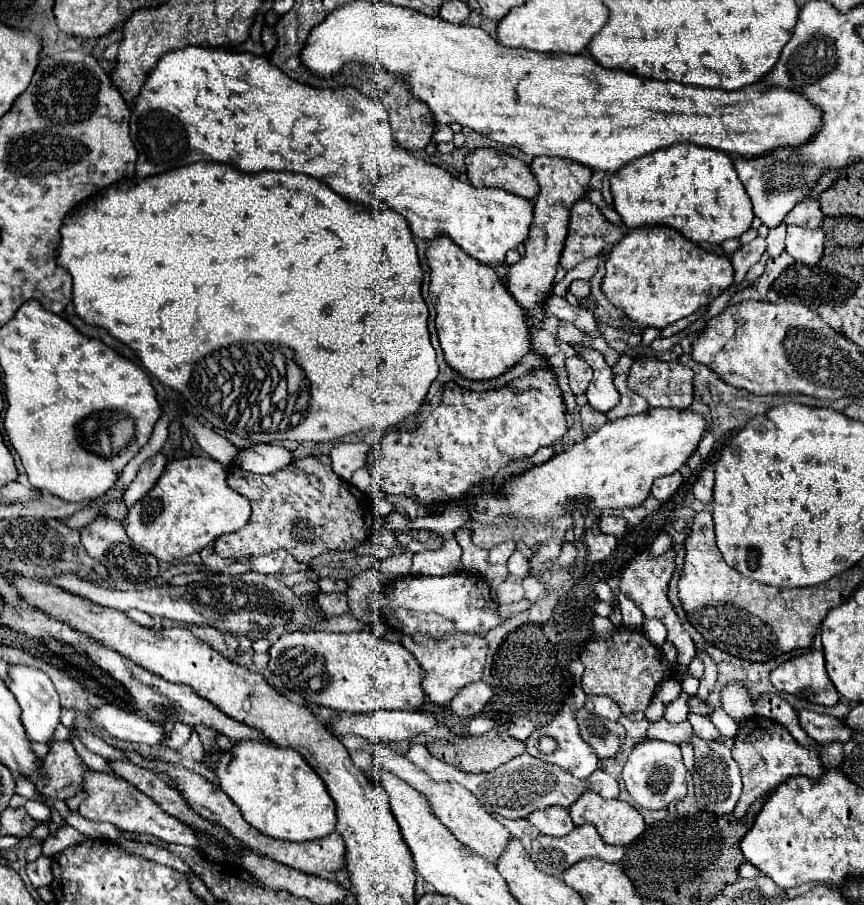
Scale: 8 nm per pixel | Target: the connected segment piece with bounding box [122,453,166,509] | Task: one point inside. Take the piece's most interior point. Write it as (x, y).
(149, 472)

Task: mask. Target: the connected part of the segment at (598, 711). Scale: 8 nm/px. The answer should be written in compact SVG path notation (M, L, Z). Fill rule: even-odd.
M586 695L586 705L584 705L590 713L598 715L598 717L606 717L610 721L616 721L622 713L620 707L610 699L610 697L598 697L598 695Z

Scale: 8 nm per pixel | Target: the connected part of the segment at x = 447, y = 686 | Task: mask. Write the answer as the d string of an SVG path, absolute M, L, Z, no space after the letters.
M452 633L444 639L430 639L428 635L404 635L402 645L416 657L420 663L424 677L422 677L422 689L426 697L436 705L450 705L450 699L458 695L458 691L464 685L470 685L474 681L482 679L484 659L488 653L488 643L482 635L464 635L464 633Z

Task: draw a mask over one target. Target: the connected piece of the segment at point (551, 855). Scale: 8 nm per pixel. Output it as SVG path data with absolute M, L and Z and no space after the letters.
M586 823L586 825L580 825L580 827L574 827L568 835L556 839L556 837L546 837L546 835L538 835L534 841L532 841L532 861L534 865L546 873L546 875L552 875L552 877L560 877L566 869L570 869L572 865L576 865L578 861L582 859L602 859L602 861L608 861L608 863L618 863L624 855L624 849L618 847L618 845L608 845L602 841L599 833L596 833L596 827Z

